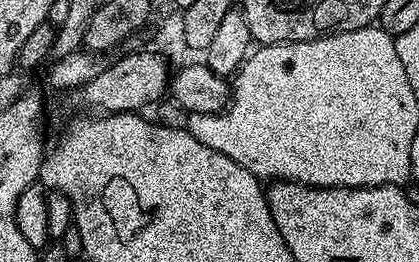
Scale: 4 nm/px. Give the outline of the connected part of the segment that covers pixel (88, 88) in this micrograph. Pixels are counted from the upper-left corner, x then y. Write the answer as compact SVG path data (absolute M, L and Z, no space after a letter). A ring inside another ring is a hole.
M151 49L135 51L132 55L123 55L119 60L108 62L107 68L97 77L89 79L81 88L83 99L92 107L95 113L114 113L117 111L144 110L146 103L155 103L166 96L169 91L168 60Z

